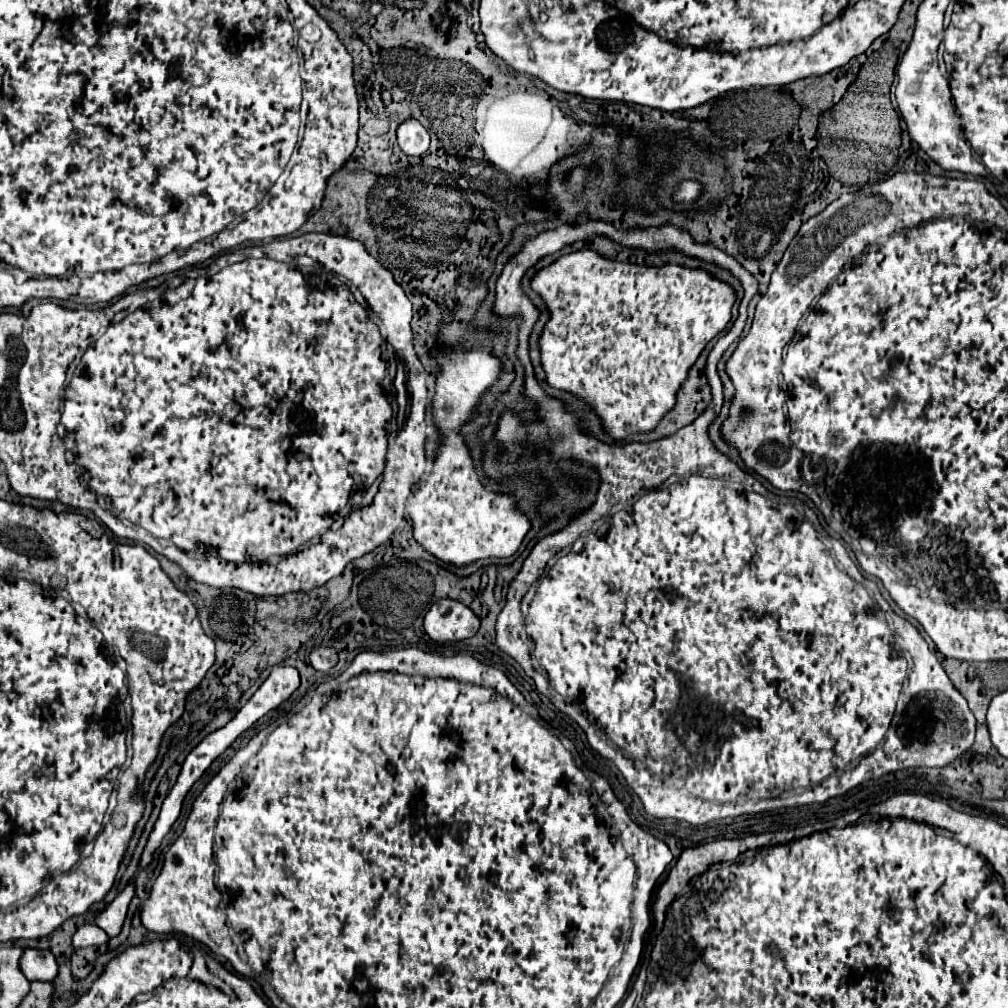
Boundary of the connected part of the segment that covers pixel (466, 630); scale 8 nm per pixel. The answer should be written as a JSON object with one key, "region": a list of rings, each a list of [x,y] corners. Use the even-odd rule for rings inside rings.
{"region":[[[438,600],[424,616],[424,630],[434,642],[454,642],[470,638],[478,632],[478,616],[456,600]]]}

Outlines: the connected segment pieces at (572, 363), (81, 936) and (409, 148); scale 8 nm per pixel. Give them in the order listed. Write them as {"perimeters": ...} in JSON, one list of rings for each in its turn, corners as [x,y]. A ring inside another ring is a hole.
{"perimeters":[[[[592,250],[558,258],[532,278],[532,288],[544,298],[550,310],[550,322],[540,336],[542,367],[548,384],[584,398],[614,438],[648,432],[674,408],[676,392],[686,380],[690,366],[696,362],[706,342],[728,326],[734,304],[734,290],[726,282],[712,278],[706,270],[688,270],[674,264],[646,268],[628,262],[612,262]]],[[[84,924],[76,930],[76,934],[72,936],[72,946],[74,948],[86,948],[86,946],[100,946],[108,942],[108,936],[102,928],[98,928],[96,924]]],[[[406,120],[398,126],[398,144],[404,154],[408,156],[420,156],[428,150],[430,134],[418,120]]]]}

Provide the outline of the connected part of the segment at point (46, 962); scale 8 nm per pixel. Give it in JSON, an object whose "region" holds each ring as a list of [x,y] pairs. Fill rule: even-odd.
{"region":[[[24,948],[24,954],[20,958],[20,972],[28,980],[52,982],[58,974],[58,964],[56,964],[56,958],[50,950]]]}

